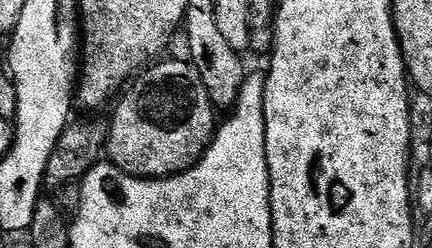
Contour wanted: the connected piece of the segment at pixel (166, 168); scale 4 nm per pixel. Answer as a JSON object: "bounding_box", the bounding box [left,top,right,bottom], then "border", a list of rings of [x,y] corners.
{"bounding_box":[107,58,215,180],"border":[[[185,58],[164,60],[142,71],[124,89],[113,121],[107,124],[108,163],[128,176],[146,180],[178,176],[201,161],[215,135],[215,109],[199,70]]]}

